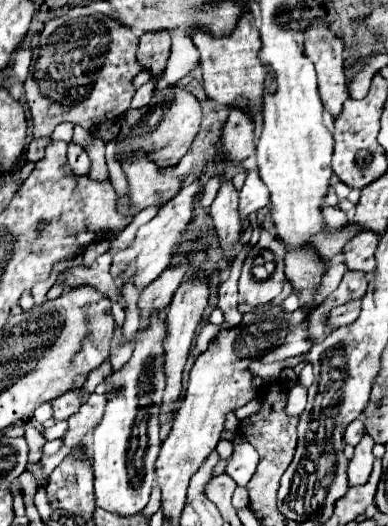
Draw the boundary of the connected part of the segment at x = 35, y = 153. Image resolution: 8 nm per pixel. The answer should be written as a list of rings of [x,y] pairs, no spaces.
[[[40,137],[40,139],[32,139],[32,143],[28,145],[28,149],[26,149],[26,159],[28,161],[38,161],[38,159],[42,159],[44,157],[44,147],[50,143],[50,139],[44,139],[44,137]]]

